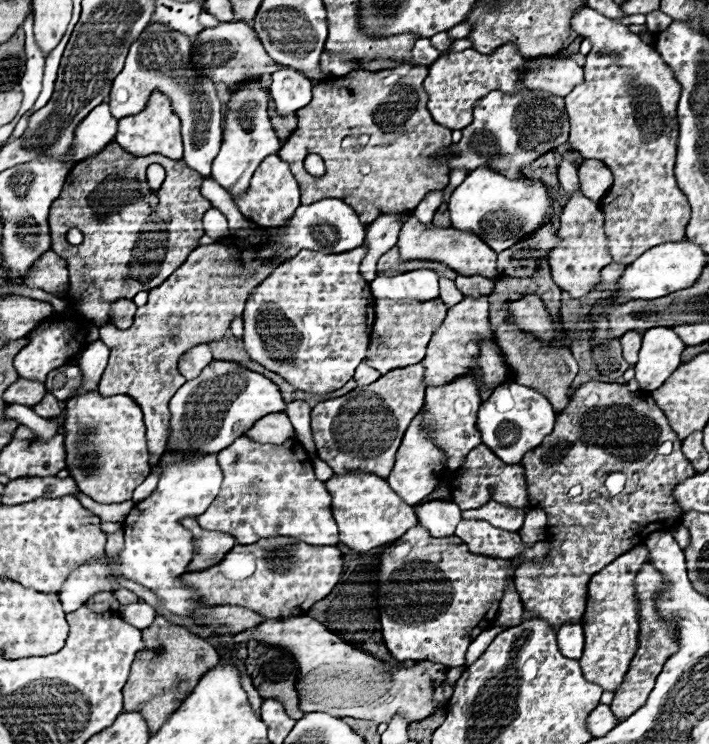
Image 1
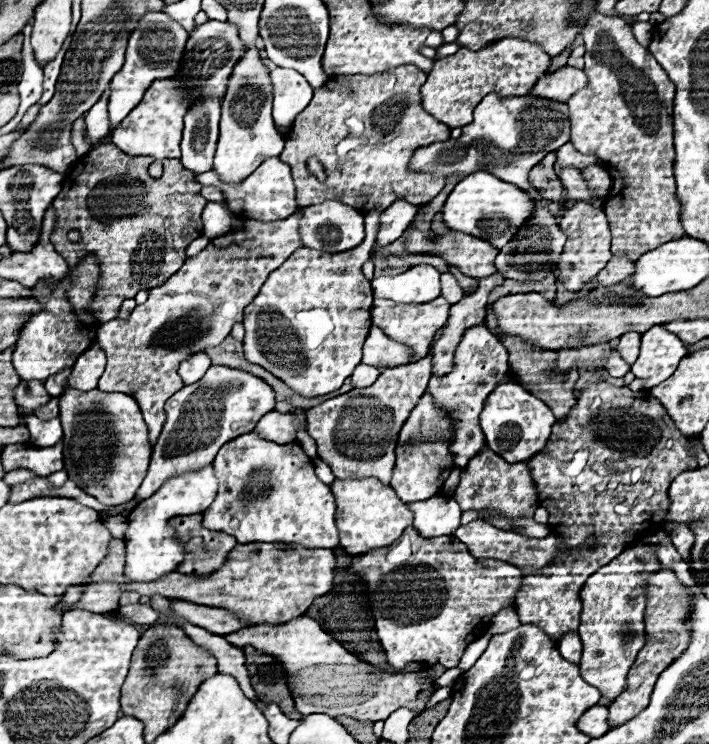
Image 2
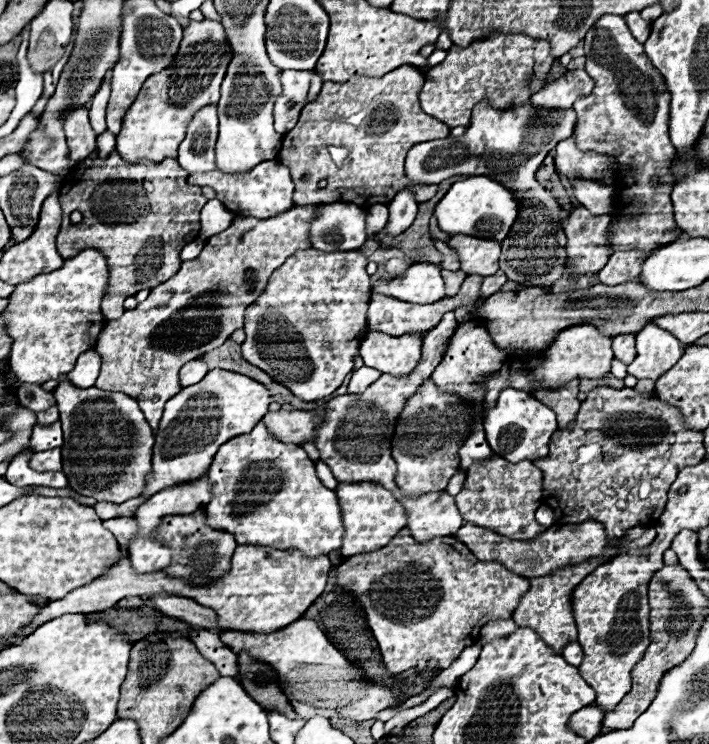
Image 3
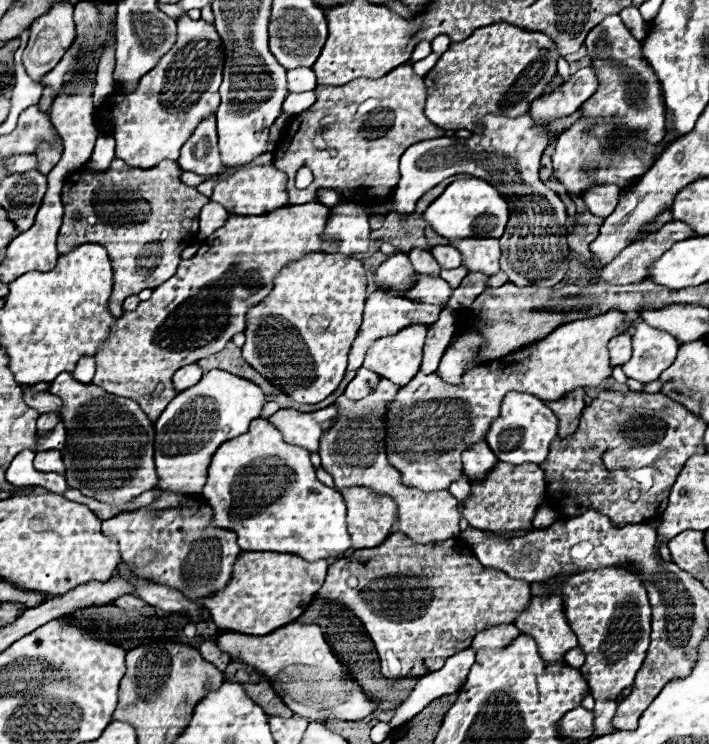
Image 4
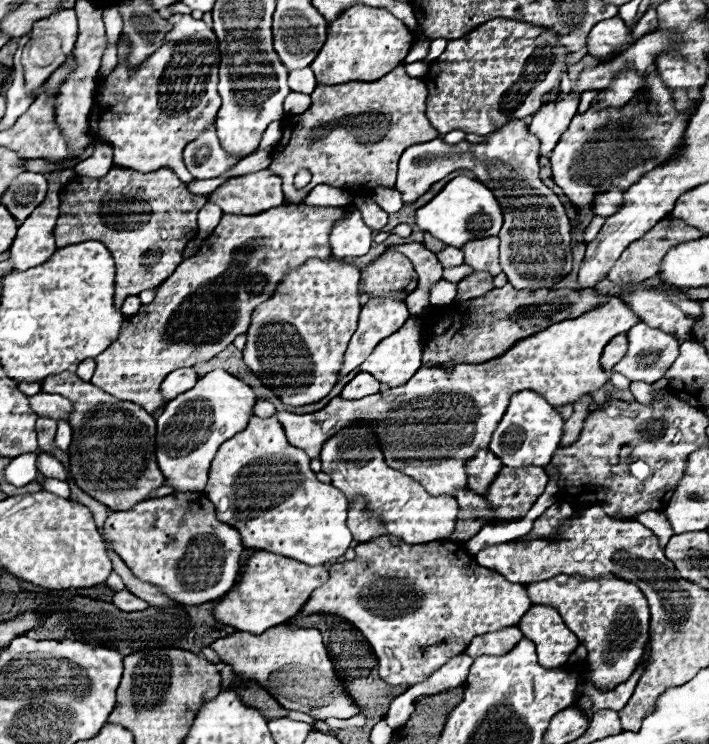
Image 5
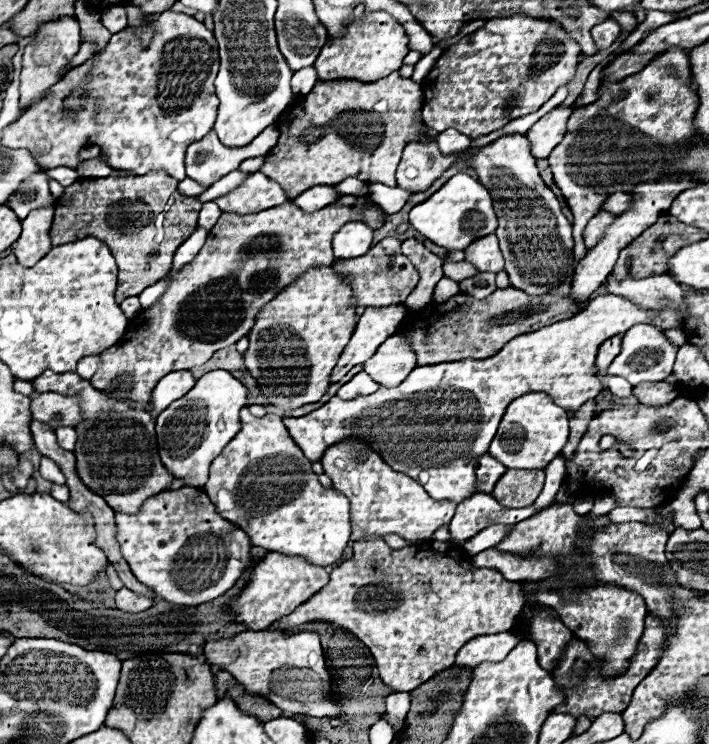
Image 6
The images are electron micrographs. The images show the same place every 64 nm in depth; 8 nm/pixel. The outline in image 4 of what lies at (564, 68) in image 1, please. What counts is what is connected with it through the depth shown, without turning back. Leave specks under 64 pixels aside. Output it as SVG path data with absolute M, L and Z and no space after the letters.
M582 68L558 90L550 92L548 96L540 96L536 102L532 102L530 116L538 124L548 124L552 120L566 118L574 114L580 108L580 104L596 92L598 86L600 82L596 78L594 68Z

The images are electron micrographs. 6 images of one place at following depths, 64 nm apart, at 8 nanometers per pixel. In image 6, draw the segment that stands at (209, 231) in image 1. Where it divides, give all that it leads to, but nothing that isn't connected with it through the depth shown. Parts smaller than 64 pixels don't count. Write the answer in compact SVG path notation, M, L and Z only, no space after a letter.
M209 201L202 204L202 209L200 210L200 216L198 216L198 224L202 226L202 228L206 228L206 230L210 230L216 222L218 222L218 218L220 218L220 214L222 214L222 210L218 208L218 205L214 201Z

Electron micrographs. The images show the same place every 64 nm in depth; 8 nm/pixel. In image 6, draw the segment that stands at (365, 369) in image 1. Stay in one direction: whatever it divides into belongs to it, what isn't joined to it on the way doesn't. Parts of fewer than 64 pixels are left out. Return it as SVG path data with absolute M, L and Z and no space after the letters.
M360 372L356 374L350 382L346 382L338 392L336 396L340 396L342 400L350 400L350 398L358 398L358 396L368 396L372 392L376 392L380 386L366 374L366 372Z

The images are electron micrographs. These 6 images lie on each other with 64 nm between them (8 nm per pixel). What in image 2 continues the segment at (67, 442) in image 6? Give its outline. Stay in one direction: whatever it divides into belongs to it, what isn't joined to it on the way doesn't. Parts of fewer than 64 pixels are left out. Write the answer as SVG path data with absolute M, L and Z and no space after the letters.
M20 412L20 416L26 418L28 430L30 430L30 444L32 446L48 448L48 446L58 444L62 440L62 426L60 426L58 418L44 422L44 420L36 418L34 414L26 414L26 412Z

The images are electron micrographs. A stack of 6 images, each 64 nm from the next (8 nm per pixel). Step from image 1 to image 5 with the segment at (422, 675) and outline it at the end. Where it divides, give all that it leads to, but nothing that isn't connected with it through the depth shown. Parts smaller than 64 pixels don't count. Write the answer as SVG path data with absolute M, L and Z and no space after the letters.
M286 624L274 626L264 634L250 634L250 632L236 632L228 638L218 638L210 644L212 650L216 650L218 658L232 666L232 670L242 676L244 680L254 680L262 688L268 688L268 694L276 698L286 710L298 710L304 714L310 714L316 720L326 718L352 718L358 714L358 708L350 704L346 688L338 684L338 676L332 668L332 662L328 660L328 652L322 644L322 636L316 628L302 630L302 628L290 628Z

